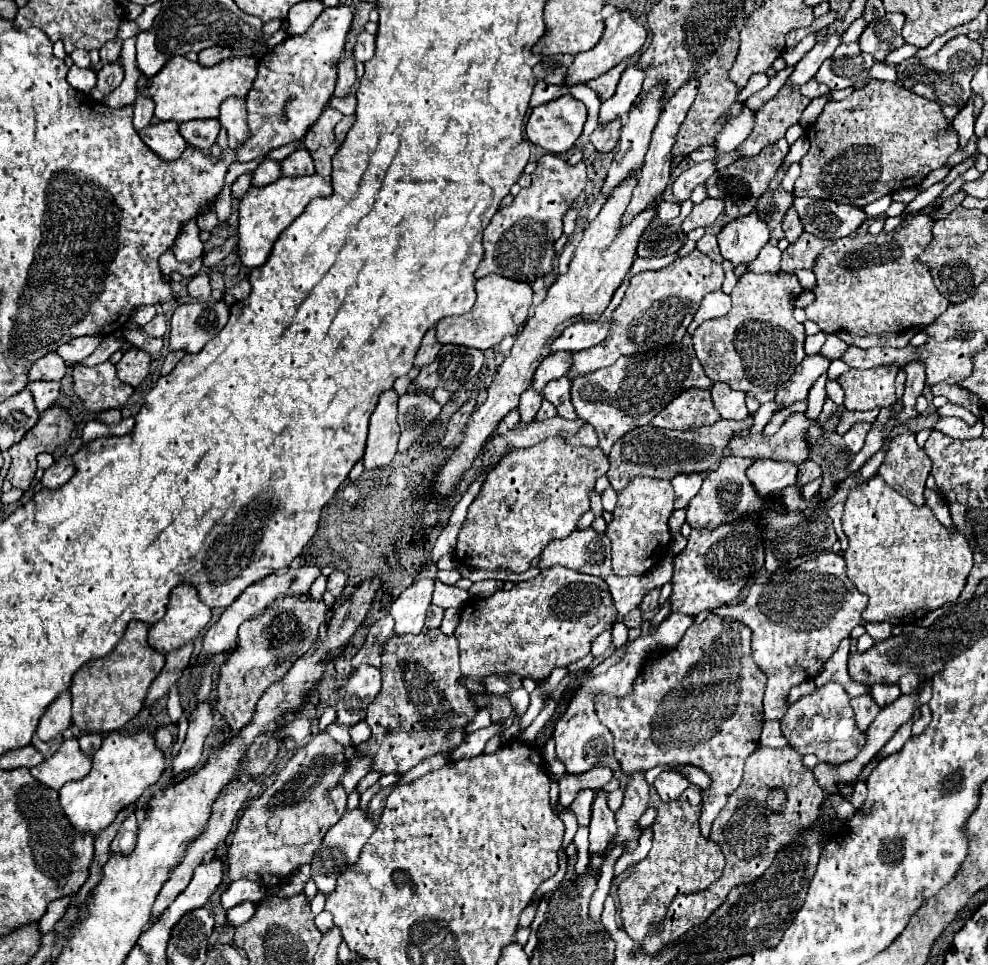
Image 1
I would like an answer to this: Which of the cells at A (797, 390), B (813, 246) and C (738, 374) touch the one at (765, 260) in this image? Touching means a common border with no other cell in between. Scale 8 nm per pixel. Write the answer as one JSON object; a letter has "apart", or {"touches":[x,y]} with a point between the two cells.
{"A":"apart","B":{"touches":[780,259]},"C":{"touches":[762,272]}}

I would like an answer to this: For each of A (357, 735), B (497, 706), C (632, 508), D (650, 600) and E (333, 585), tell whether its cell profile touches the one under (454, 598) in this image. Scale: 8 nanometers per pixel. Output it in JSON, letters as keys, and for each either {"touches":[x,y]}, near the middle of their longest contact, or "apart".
{"A":"apart","B":"apart","C":"apart","D":"apart","E":"apart"}

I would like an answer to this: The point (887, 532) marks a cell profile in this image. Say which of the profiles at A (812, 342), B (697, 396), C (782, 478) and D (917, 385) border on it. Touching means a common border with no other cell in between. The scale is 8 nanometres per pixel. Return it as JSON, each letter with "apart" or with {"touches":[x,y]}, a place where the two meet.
{"A":"apart","B":"apart","C":"apart","D":"apart"}

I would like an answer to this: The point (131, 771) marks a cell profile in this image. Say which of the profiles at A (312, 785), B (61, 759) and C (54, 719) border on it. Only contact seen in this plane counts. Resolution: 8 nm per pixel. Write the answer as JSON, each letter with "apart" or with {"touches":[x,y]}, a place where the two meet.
{"A":"apart","B":{"touches":[79,779]},"C":"apart"}

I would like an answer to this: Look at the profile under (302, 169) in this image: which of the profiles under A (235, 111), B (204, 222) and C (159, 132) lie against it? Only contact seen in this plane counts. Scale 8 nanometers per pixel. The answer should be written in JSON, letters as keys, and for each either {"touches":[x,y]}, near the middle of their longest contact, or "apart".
{"A":"apart","B":"apart","C":"apart"}

